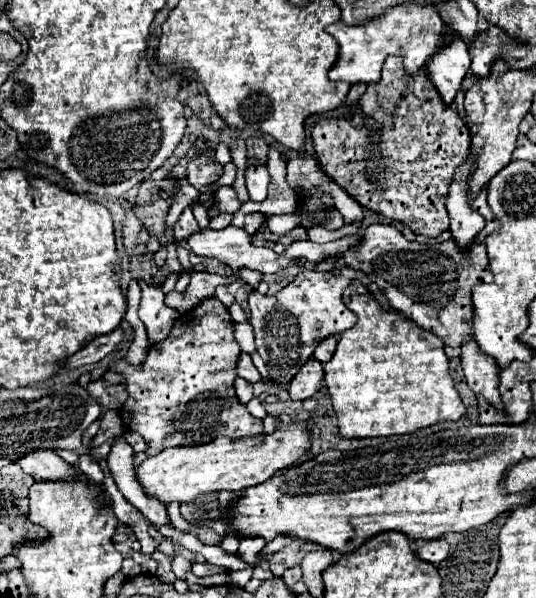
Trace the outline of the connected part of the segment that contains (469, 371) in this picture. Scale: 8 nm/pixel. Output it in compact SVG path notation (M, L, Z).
M470 338L461 348L461 366L469 388L475 396L483 396L497 412L505 414L505 406L499 398L499 370L493 366L493 358L483 354L475 340Z

